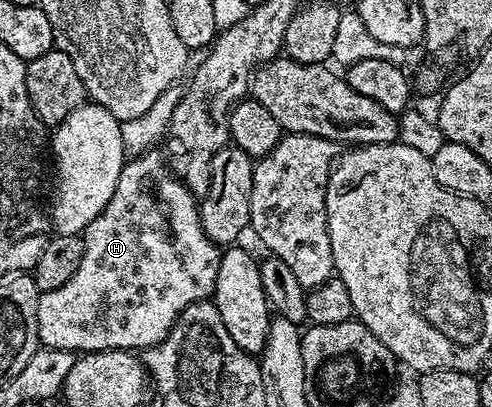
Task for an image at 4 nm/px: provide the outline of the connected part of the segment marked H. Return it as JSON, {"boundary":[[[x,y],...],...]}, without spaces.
{"boundary":[[[151,148],[139,157],[132,157],[130,160],[124,161],[123,171],[117,180],[117,188],[113,192],[109,204],[105,204],[105,208],[97,216],[97,220],[89,223],[87,229],[81,235],[85,244],[85,256],[81,256],[81,265],[78,266],[77,272],[73,272],[73,277],[65,284],[61,284],[61,288],[53,288],[40,293],[39,303],[37,304],[37,332],[39,333],[40,343],[46,349],[73,350],[76,352],[93,350],[142,352],[147,347],[155,346],[161,340],[165,340],[165,336],[171,331],[175,321],[178,320],[180,312],[189,308],[189,304],[206,302],[214,295],[221,253],[220,247],[213,240],[209,240],[209,236],[205,236],[205,232],[201,228],[199,202],[196,195],[192,194],[187,185],[176,177],[169,162],[166,162],[157,151],[158,149]]]}

